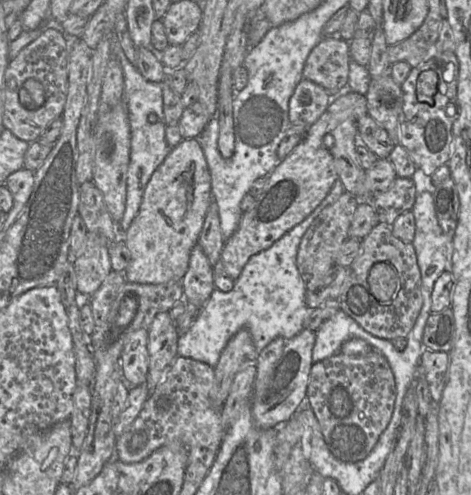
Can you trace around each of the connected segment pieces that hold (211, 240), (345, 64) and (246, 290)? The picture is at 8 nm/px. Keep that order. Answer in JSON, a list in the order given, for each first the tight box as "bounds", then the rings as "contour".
[{"bounds":[198,198,224,267],"contour":[[[213,198],[204,219],[198,244],[207,256],[211,266],[214,267],[214,265],[221,260],[224,238],[220,228],[218,208]]]},{"bounds":[303,36,350,95],"contour":[[[339,36],[323,38],[309,53],[303,78],[322,86],[329,95],[345,91],[350,59],[349,42]]]},{"bounds":[178,178,344,368],"contour":[[[338,178],[328,195],[309,216],[270,248],[251,256],[231,291],[222,292],[215,288],[196,321],[186,333],[179,336],[178,356],[194,359],[214,368],[223,349],[240,329],[250,332],[258,353],[277,337],[289,340],[300,333],[311,309],[306,304],[307,288],[297,268],[299,245],[316,217],[344,192],[344,186]]]}]

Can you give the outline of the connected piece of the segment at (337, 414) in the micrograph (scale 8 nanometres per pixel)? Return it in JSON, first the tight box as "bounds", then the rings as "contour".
{"bounds":[306,350,396,463],"contour":[[[372,350],[363,356],[337,353],[313,363],[306,397],[332,455],[341,462],[355,463],[369,455],[388,426],[396,395],[395,377],[387,359]]]}

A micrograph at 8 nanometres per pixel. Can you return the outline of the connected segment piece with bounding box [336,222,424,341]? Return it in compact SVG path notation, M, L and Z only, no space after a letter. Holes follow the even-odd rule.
M379 222L361 241L360 252L349 266L349 277L336 300L338 300L340 309L370 334L390 341L396 338L407 338L424 302L421 273L413 244L403 242L393 234L390 226ZM380 262L391 264L400 280L400 288L389 302L376 300L368 283L371 268Z

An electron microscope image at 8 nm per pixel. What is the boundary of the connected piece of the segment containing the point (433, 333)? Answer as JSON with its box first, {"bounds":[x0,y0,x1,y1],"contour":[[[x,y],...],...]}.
{"bounds":[423,307,455,352],"contour":[[[452,307],[431,313],[423,333],[423,348],[450,352],[454,345],[455,318]]]}

